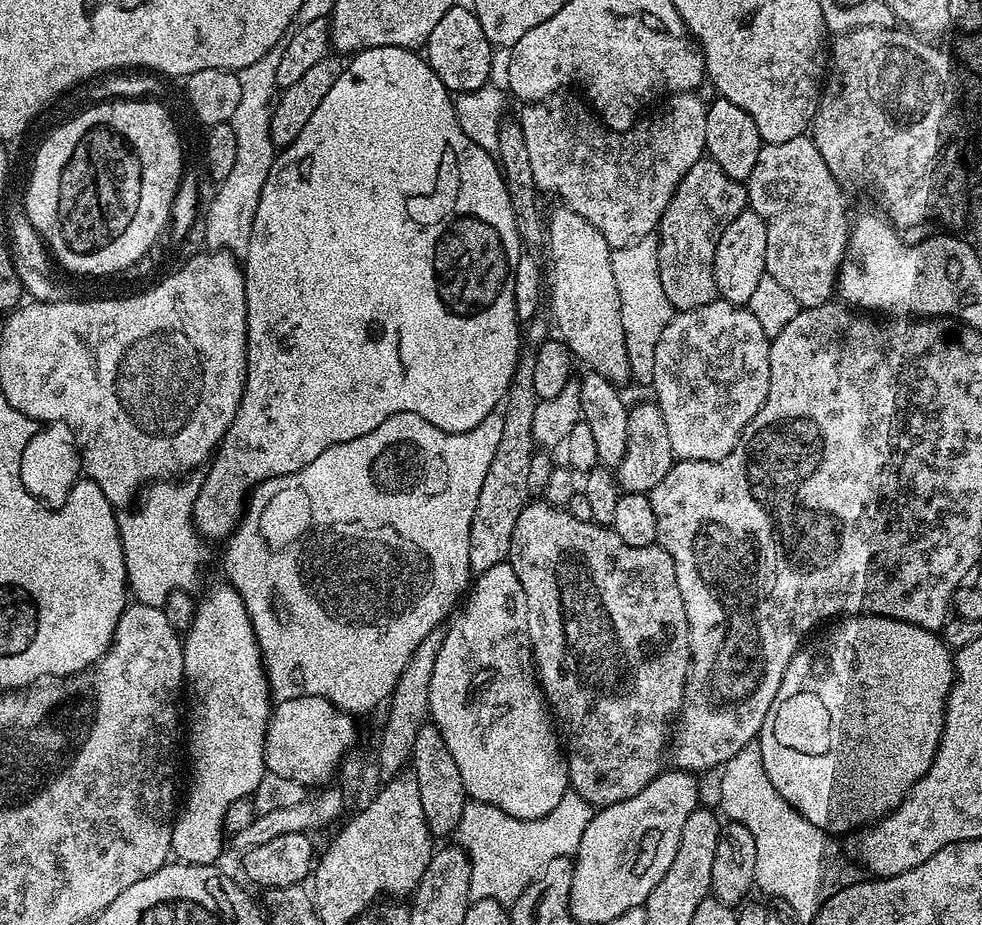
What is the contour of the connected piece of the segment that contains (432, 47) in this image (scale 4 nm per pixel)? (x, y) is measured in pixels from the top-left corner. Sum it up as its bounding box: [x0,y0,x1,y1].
[426,6,494,94]

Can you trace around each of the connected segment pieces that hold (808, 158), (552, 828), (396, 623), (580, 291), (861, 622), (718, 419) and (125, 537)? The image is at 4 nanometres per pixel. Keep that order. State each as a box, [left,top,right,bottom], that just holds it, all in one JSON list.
[[746,135,854,308],[454,790,593,906],[223,411,502,714],[546,206,632,386],[758,614,956,834],[650,298,770,460],[119,478,206,608]]

